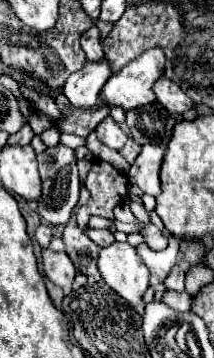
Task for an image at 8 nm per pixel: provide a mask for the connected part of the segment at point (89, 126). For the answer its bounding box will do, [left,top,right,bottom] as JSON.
[55,93,109,139]

